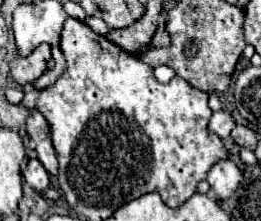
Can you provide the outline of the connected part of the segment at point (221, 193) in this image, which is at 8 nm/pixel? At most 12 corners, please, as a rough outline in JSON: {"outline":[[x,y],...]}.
{"outline":[[221,159],[207,181],[217,199],[227,199],[239,187],[235,161]]}

